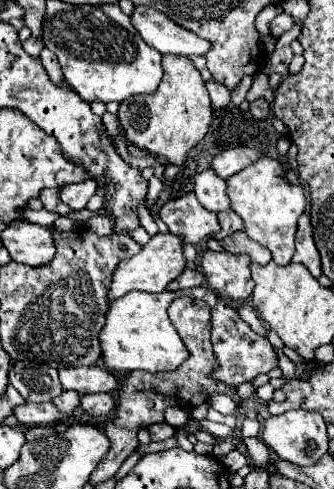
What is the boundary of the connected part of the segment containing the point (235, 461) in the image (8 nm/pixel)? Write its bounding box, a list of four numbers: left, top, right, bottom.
[224,448,246,472]

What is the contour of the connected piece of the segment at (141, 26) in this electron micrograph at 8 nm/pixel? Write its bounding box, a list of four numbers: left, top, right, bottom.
[132,6,212,56]

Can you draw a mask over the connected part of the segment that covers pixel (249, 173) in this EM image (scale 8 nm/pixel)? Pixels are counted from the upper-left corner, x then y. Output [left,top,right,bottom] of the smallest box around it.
[228,156,306,264]

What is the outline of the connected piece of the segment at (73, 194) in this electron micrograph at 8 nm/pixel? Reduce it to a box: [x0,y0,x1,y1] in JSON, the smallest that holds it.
[60,180,96,210]

